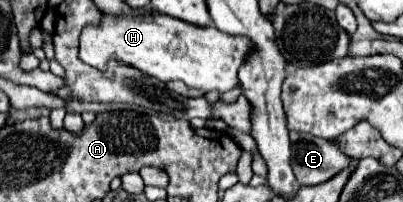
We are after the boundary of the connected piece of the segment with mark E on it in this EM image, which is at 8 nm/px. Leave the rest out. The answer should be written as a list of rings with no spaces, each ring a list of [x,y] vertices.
[[[291,133],[291,167],[299,185],[319,185],[329,181],[341,169],[347,169],[351,157],[339,149],[337,141]]]

